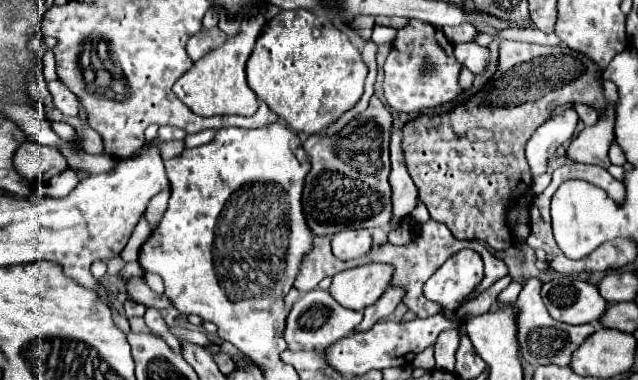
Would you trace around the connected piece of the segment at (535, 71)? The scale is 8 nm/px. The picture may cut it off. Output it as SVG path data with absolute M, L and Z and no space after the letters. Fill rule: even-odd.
M503 41L499 43L499 65L495 77L465 103L453 107L447 113L419 115L401 131L405 163L409 175L417 187L419 201L423 201L431 213L431 219L449 227L457 239L477 239L493 249L507 249L513 245L513 237L507 229L505 213L509 205L531 189L529 165L525 159L525 143L531 133L545 123L557 109L557 89L563 89L563 103L585 103L595 109L605 109L605 99L599 83L599 69L581 53L557 45L543 47L533 43ZM547 59L555 61L553 79L547 75Z

